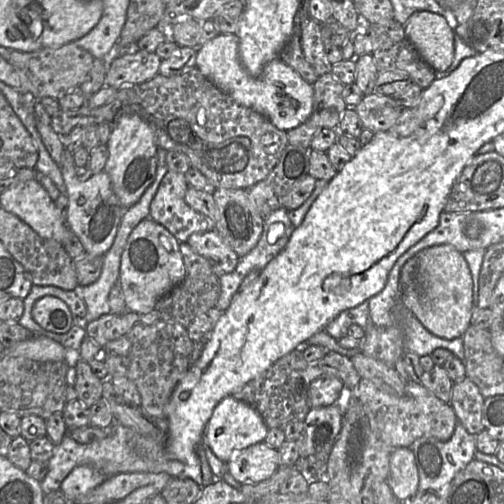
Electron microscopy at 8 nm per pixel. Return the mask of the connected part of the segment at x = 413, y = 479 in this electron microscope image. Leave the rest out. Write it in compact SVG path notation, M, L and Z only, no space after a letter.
M410 447L393 450L387 482L393 494L401 501L409 501L416 494L419 486L419 472Z

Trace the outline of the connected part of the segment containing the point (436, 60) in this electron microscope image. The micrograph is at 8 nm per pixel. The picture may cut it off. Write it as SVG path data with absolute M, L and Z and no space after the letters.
M418 11L410 16L404 30L420 56L437 73L443 73L451 66L455 54L455 32L445 17Z

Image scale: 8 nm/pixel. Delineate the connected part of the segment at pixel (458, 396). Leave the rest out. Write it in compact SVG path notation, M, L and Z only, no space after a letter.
M466 377L454 383L450 405L453 407L458 421L473 435L478 435L485 428L482 423L482 408L485 397L478 386Z

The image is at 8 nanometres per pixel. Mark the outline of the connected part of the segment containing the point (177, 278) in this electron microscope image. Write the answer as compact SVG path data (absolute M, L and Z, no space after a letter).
M148 218L141 221L130 234L121 257L118 285L121 287L127 311L137 314L151 312L157 302L186 279L186 268L180 242L164 226Z

